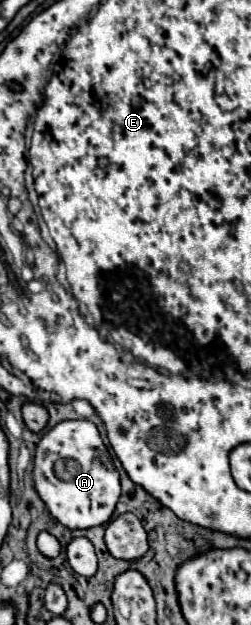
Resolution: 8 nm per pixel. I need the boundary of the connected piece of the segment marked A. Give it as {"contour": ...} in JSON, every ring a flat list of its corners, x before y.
{"contour":[[63,420,41,438,35,454,33,482,51,516,71,530,105,524,121,495,119,472,97,426,89,420]]}

